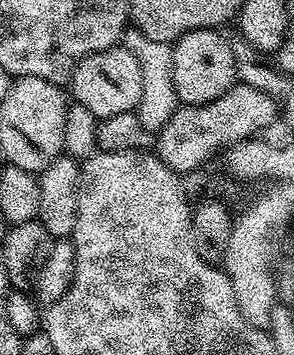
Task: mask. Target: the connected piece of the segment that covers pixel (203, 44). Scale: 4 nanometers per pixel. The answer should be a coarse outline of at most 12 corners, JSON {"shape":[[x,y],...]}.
{"shape":[[195,30],[172,46],[176,97],[218,100],[235,86],[232,43]]}

